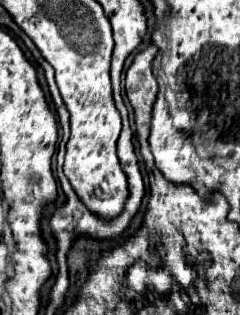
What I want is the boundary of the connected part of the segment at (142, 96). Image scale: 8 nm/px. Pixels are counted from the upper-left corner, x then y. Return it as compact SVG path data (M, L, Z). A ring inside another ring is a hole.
M147 46L141 50L131 68L127 70L125 78L125 92L135 112L135 126L137 126L137 140L147 150L147 138L151 130L151 114L153 114L153 102L157 98L157 80L153 76L153 60L157 56L157 46Z

